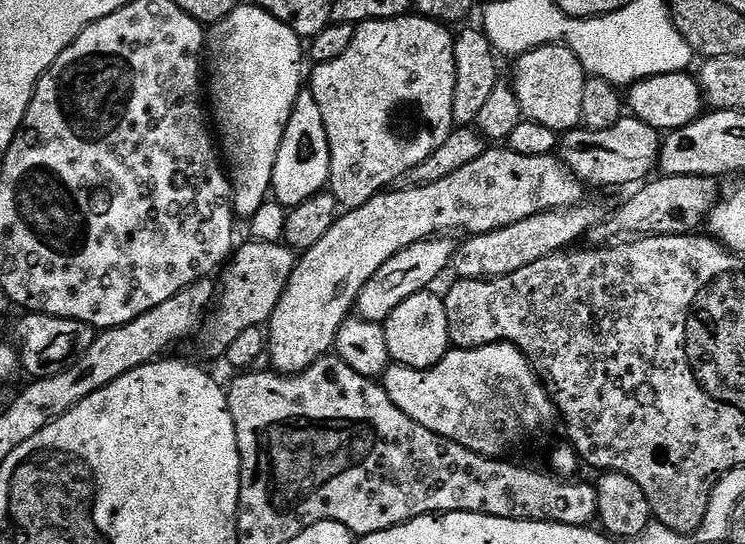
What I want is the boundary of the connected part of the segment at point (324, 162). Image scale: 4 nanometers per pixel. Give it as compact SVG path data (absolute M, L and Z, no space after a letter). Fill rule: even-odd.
M302 90L294 102L290 122L284 131L282 146L278 146L278 158L274 162L272 192L280 204L297 206L323 193L330 184L330 142L326 138L326 122L322 122L322 110L314 102L310 90Z

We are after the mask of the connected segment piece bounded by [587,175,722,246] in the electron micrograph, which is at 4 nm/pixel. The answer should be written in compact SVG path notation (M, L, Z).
M661 175L660 180L647 181L616 213L609 215L597 228L590 230L587 239L593 245L604 246L617 238L641 236L683 236L697 231L712 215L722 192L716 189L717 181L711 176L674 177Z

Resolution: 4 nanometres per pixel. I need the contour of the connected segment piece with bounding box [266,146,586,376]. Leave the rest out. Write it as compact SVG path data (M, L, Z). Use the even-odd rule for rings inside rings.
M507 146L489 147L478 158L474 158L474 162L470 162L470 166L462 166L462 170L457 170L455 174L450 174L450 178L442 178L442 182L430 182L421 188L399 187L396 190L385 190L380 195L370 198L370 202L366 202L357 208L349 208L343 214L337 215L336 221L330 226L330 230L316 242L314 246L310 246L302 252L302 255L296 261L296 269L294 274L290 276L290 282L286 286L286 290L282 294L282 298L278 298L278 306L274 306L274 314L268 319L266 331L268 334L268 351L267 359L272 359L271 367L275 371L285 376L295 376L298 372L305 372L314 362L321 360L323 356L329 355L333 351L336 343L336 335L345 320L349 319L350 313L355 309L358 294L362 294L362 290L366 286L366 282L370 282L370 278L374 278L374 274L378 274L378 270L382 266L386 266L386 262L390 262L390 258L394 258L394 254L398 254L402 250L406 250L406 246L414 246L421 244L424 240L431 240L439 237L441 234L448 234L451 228L461 228L466 234L479 234L481 232L493 232L499 228L510 226L514 222L522 222L526 218L530 218L536 212L541 211L547 205L549 209L553 208L572 208L576 204L585 203L586 185L583 180L578 179L572 171L564 165L563 159L552 158L544 159L538 156L527 156L526 154L518 154Z

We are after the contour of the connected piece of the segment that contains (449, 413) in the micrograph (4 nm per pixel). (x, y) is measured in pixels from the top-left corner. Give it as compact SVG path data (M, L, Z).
M487 344L481 348L453 347L433 368L411 368L405 364L389 363L382 377L390 402L434 434L450 442L466 446L483 456L504 458L527 440L540 440L558 428L558 413L548 391L540 383L532 361L516 349L515 344Z

